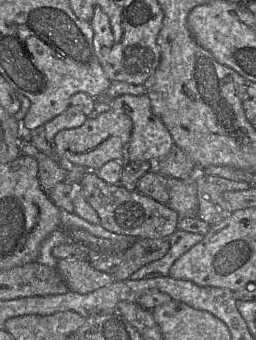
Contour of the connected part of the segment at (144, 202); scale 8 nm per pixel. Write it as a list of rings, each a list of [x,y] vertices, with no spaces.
[[[88,170],[78,183],[78,189],[97,212],[100,225],[108,231],[135,238],[168,238],[178,229],[180,216],[167,204],[137,190],[129,191],[120,184],[109,184],[96,171]]]

